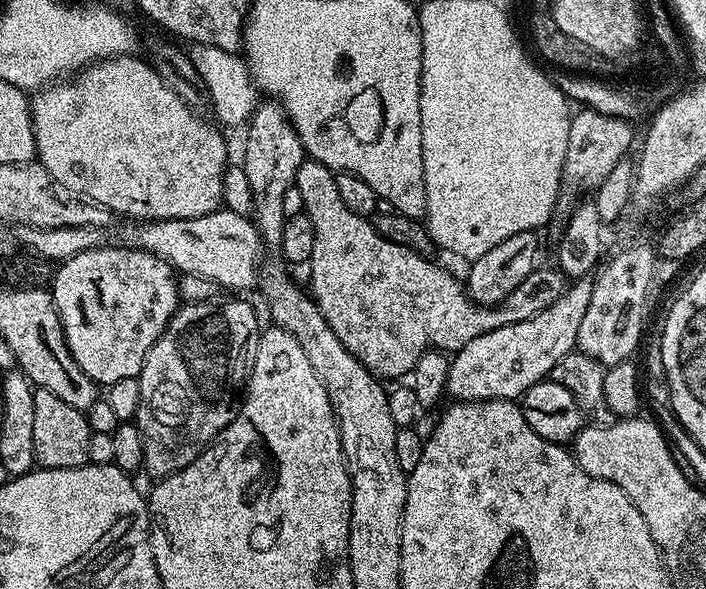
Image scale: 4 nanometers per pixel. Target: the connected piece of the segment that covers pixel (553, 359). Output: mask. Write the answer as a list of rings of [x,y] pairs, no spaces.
[[[589,277],[578,279],[565,289],[557,302],[552,302],[534,318],[508,323],[466,342],[466,346],[451,357],[447,395],[456,402],[521,399],[530,386],[549,377],[560,358],[576,348],[578,329],[592,294],[592,280]]]

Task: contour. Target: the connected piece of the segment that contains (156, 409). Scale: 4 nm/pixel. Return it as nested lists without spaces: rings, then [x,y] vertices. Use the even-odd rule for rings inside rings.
[[[232,294],[225,296],[228,296],[225,300],[213,298],[177,307],[162,335],[144,356],[144,365],[138,377],[142,398],[134,423],[142,434],[143,471],[155,478],[172,476],[190,466],[190,462],[194,462],[194,458],[198,458],[231,422],[238,407],[238,393],[246,380],[244,347],[253,343],[258,327],[256,312],[246,301],[240,300],[244,298]]]

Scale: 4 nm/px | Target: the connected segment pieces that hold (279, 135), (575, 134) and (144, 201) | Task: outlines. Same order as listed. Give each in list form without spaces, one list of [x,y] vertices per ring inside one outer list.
[[[264,102],[257,107],[247,121],[248,141],[244,144],[242,167],[246,179],[250,182],[250,193],[253,194],[251,215],[257,231],[260,232],[261,245],[278,246],[282,242],[282,226],[285,216],[282,214],[282,197],[296,183],[298,166],[306,159],[306,153],[300,135],[294,130],[287,112],[276,102]]]
[[[581,107],[578,112],[570,119],[570,134],[566,138],[566,158],[562,170],[565,197],[576,196],[579,192],[591,193],[599,184],[606,182],[606,174],[622,163],[632,144],[633,125],[629,121],[608,117],[588,107]]]
[[[136,54],[113,56],[110,60],[98,60],[88,65],[75,78],[63,82],[53,82],[37,91],[31,97],[33,134],[36,139],[35,159],[52,175],[59,184],[74,190],[80,196],[87,196],[103,208],[109,208],[117,217],[130,216],[133,221],[189,220],[202,214],[210,214],[221,207],[223,198],[223,174],[230,164],[228,144],[219,132],[219,127],[211,128],[204,120],[195,116],[193,105],[187,104],[172,87],[157,74],[155,67],[147,59],[139,60]]]

